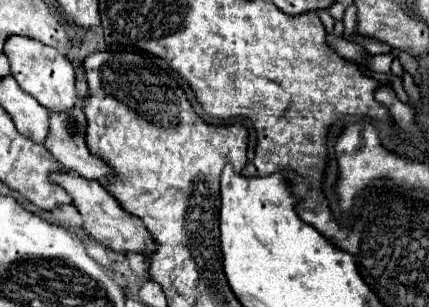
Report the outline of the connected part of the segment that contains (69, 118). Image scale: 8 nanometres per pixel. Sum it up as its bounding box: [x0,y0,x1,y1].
[44,106,114,186]

